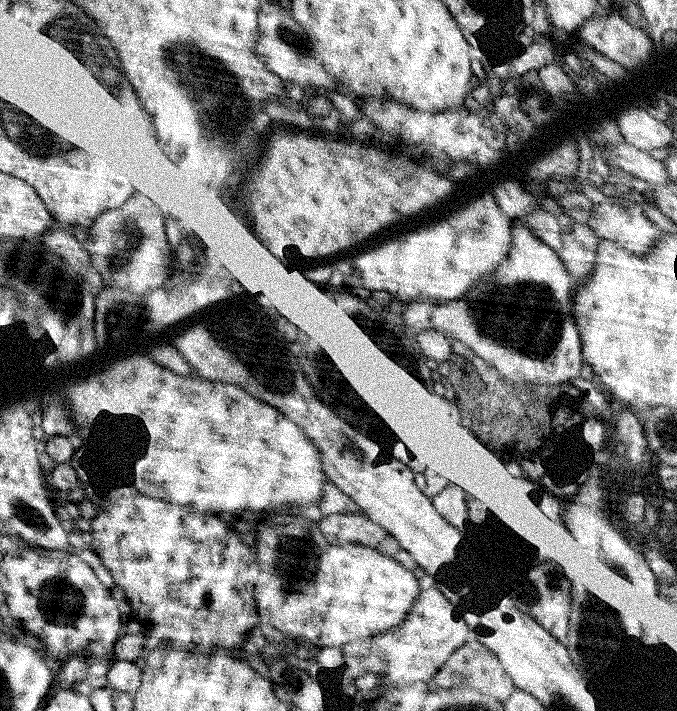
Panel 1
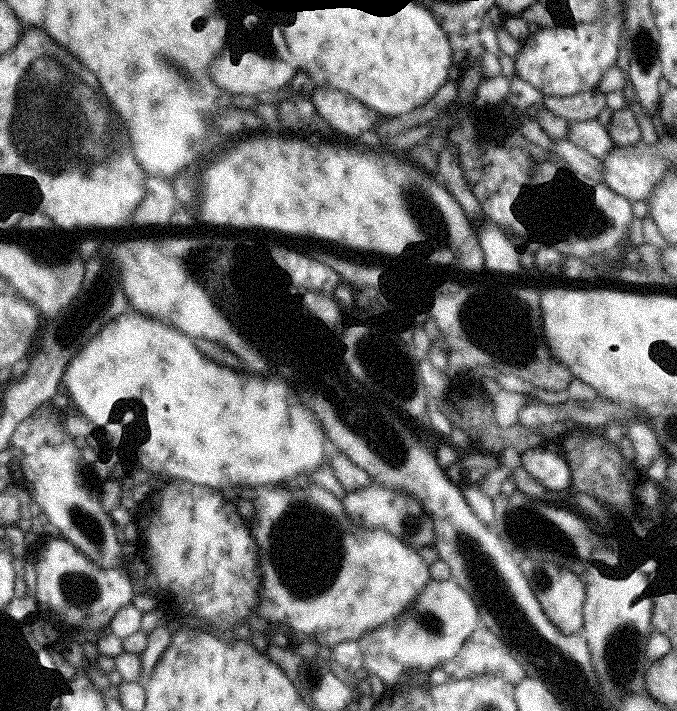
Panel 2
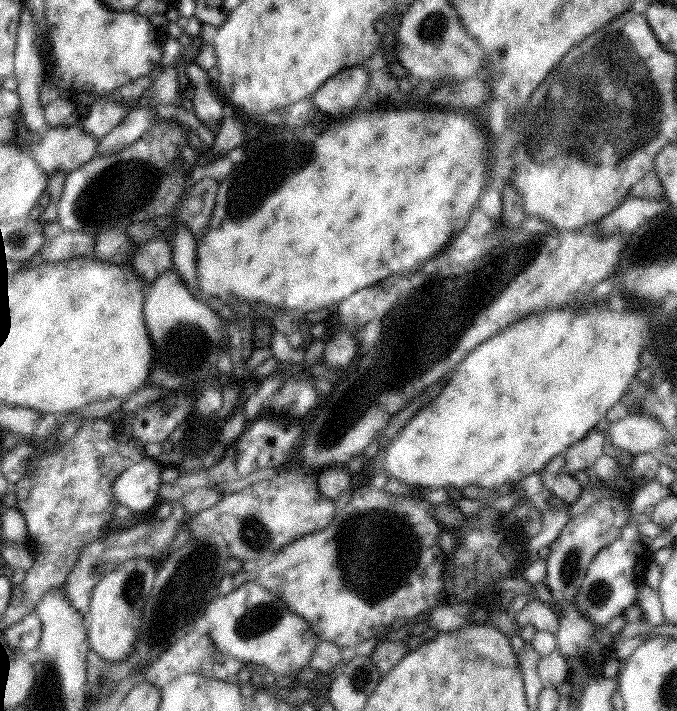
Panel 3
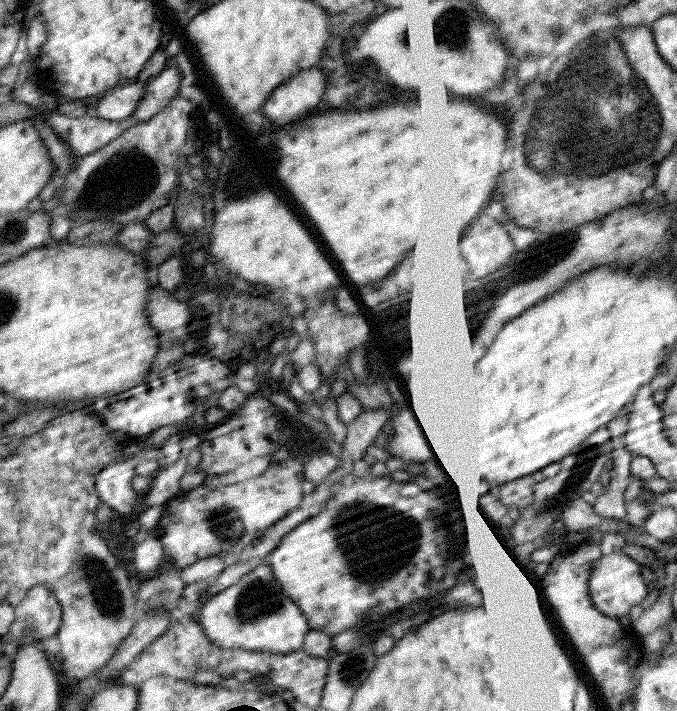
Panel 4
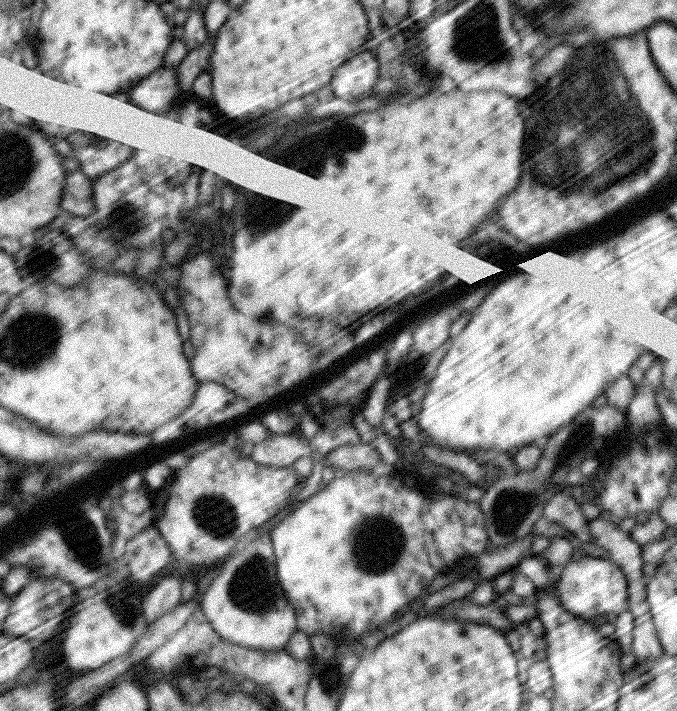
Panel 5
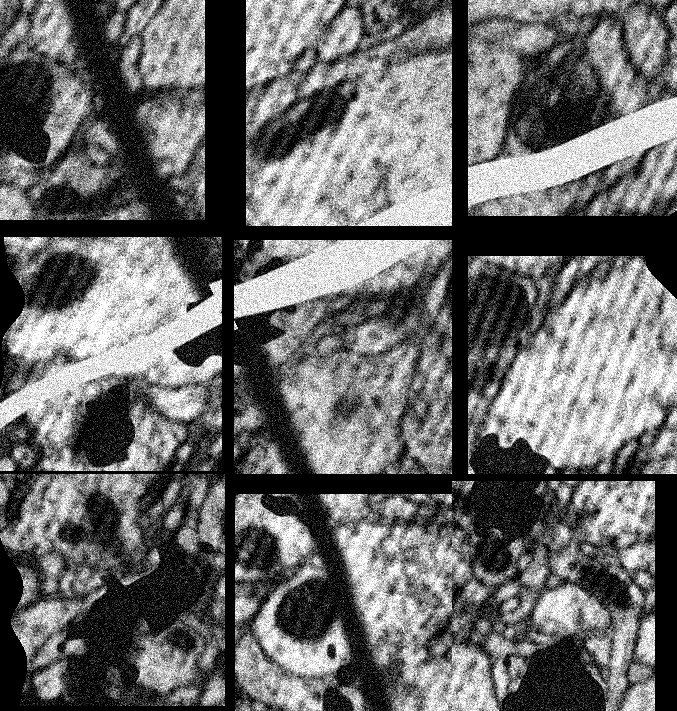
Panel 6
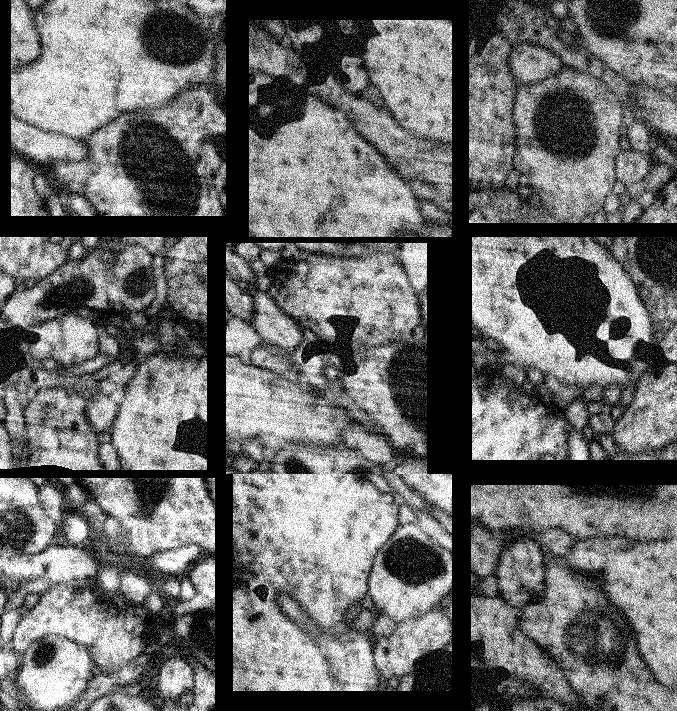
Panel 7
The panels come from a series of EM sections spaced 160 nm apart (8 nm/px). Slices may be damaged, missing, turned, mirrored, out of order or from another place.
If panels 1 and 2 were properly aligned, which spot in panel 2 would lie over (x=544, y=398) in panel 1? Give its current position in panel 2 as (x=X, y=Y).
(x=539, y=404)

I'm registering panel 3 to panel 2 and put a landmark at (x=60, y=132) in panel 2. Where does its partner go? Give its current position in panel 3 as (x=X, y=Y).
(x=615, y=109)

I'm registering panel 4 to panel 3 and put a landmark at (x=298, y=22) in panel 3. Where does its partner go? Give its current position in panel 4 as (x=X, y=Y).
(x=243, y=41)

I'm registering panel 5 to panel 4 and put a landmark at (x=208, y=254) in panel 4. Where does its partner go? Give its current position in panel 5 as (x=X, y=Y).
(x=220, y=296)

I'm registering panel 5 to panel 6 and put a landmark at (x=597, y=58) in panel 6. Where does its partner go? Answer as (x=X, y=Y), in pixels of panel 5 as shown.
(x=610, y=92)

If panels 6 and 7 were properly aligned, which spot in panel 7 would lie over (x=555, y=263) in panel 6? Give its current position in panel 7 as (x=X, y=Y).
(x=601, y=706)

